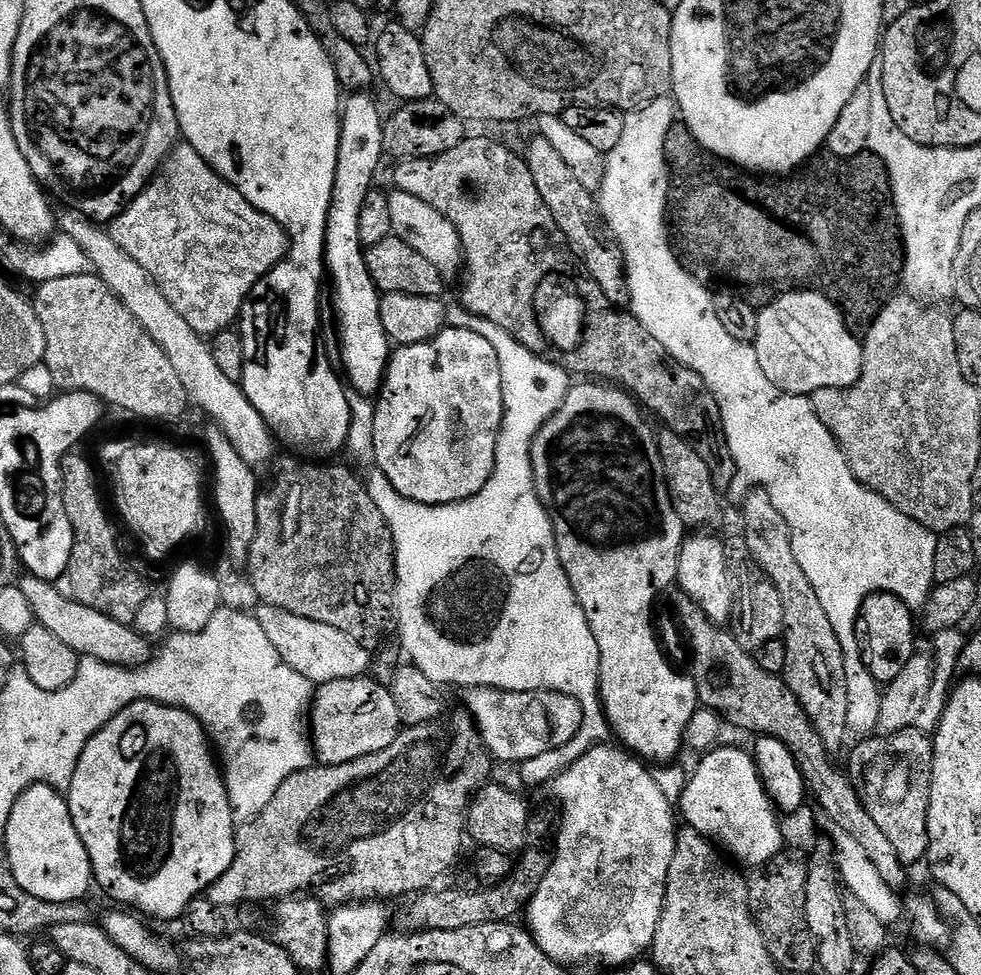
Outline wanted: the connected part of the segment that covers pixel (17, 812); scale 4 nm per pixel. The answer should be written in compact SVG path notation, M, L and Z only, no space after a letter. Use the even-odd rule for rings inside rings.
M32 784L14 802L2 840L10 870L26 894L34 894L42 902L74 904L94 888L90 854L74 830L67 799L48 784Z

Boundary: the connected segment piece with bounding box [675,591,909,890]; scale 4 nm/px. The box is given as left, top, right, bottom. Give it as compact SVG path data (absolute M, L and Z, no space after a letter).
M677 591L676 616L680 619L680 628L692 647L692 669L690 675L696 683L696 699L707 711L728 720L736 728L744 732L754 732L757 737L769 736L778 739L794 756L802 778L807 784L807 791L823 815L842 826L854 842L862 846L866 858L878 870L882 882L886 886L897 890L908 880L909 869L898 858L894 846L886 839L875 823L874 818L862 806L858 790L854 790L852 779L846 775L845 769L835 764L833 753L828 751L826 742L814 730L814 722L802 710L796 695L790 690L783 675L767 673L756 661L755 655L744 652L742 646L732 637L727 627L721 626L717 621L706 618L706 614L698 602L694 602L685 592Z

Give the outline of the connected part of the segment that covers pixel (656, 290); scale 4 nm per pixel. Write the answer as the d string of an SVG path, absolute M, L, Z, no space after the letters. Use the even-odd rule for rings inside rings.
M668 96L624 116L622 139L612 152L607 153L604 162L604 177L598 189L600 218L624 255L632 315L642 322L645 330L654 334L654 338L658 338L658 342L662 342L675 363L694 369L714 394L720 407L726 442L734 458L734 484L740 490L766 490L766 494L770 494L770 502L778 506L778 514L786 518L794 558L798 558L798 566L802 566L806 578L810 578L810 586L814 586L814 594L818 594L818 602L822 602L822 610L826 610L826 618L834 627L834 634L837 634L839 645L842 646L846 670L847 726L853 735L868 736L878 727L881 695L879 685L865 670L864 657L859 649L858 625L862 602L875 592L889 592L906 602L909 608L923 609L934 587L934 545L938 536L926 526L914 522L914 518L906 518L906 514L890 506L886 498L854 478L846 462L846 454L842 454L834 434L830 434L830 430L822 426L818 414L814 414L811 399L778 390L778 386L774 386L774 382L762 374L755 347L738 342L738 338L733 338L722 327L722 322L718 322L718 314L714 314L712 305L713 293L707 292L690 273L684 272L680 265L681 257L674 251L666 227L670 181L664 143L677 116L678 109Z

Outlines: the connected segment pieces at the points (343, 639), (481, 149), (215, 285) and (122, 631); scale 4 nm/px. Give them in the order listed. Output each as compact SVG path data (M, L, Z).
M261 603L260 609L254 612L256 620L262 626L266 638L274 645L274 650L290 666L290 670L298 670L302 678L306 678L313 686L326 682L334 682L344 678L358 678L365 675L370 668L370 652L361 641L354 639L342 630L334 630L334 626L326 626L322 622L310 622L310 618L298 618L298 614L290 614L290 610L278 610L278 606Z
M469 135L461 144L454 146L454 150L446 150L446 154L427 160L401 160L395 167L395 187L406 194L414 194L414 198L420 198L432 206L452 223L460 235L464 251L464 285L460 288L458 300L463 308L511 333L515 333L516 328L531 325L529 300L532 300L534 282L540 280L544 272L564 266L569 256L569 243L558 230L550 208L546 202L542 202L542 194L538 194L538 186L534 186L534 174L530 174L527 159L488 136Z
M187 142L177 143L176 147L168 153L152 181L128 203L128 207L115 220L111 221L110 231L114 242L118 242L118 246L122 246L122 250L126 250L126 254L130 254L130 258L134 258L138 262L138 266L142 266L142 270L146 270L146 274L150 274L150 278L154 278L154 282L162 290L162 294L170 302L170 306L174 306L174 310L178 310L178 314L182 314L182 318L186 318L186 322L190 322L192 329L205 338L211 338L218 332L231 329L239 321L246 298L254 290L256 283L263 280L265 276L275 273L279 269L276 267L279 264L281 267L288 255L288 234L284 231L284 227L278 222L274 222L274 218L262 214L262 210L258 210L250 202L246 202L246 198L242 198L239 190L230 186L230 182L226 182L220 177L208 165L206 158L202 158L202 154L198 154L198 150L194 150L194 146L190 146Z
M31 574L25 577L24 581L19 581L18 587L30 604L35 623L50 630L50 634L57 636L61 642L66 642L66 646L70 646L70 650L74 650L77 656L123 668L138 668L152 659L153 645L142 634L134 631L132 625L114 622L114 618L106 618L98 610L82 606L82 602L73 600L67 591L59 592L55 583Z

